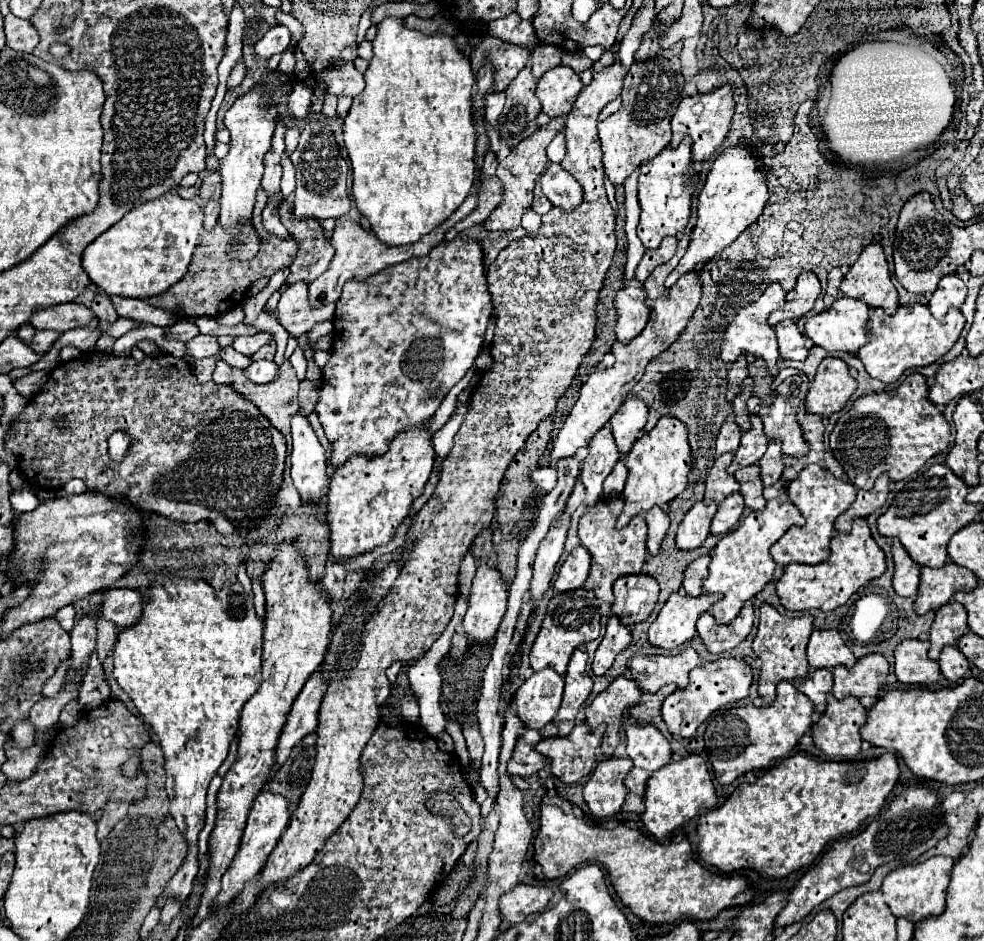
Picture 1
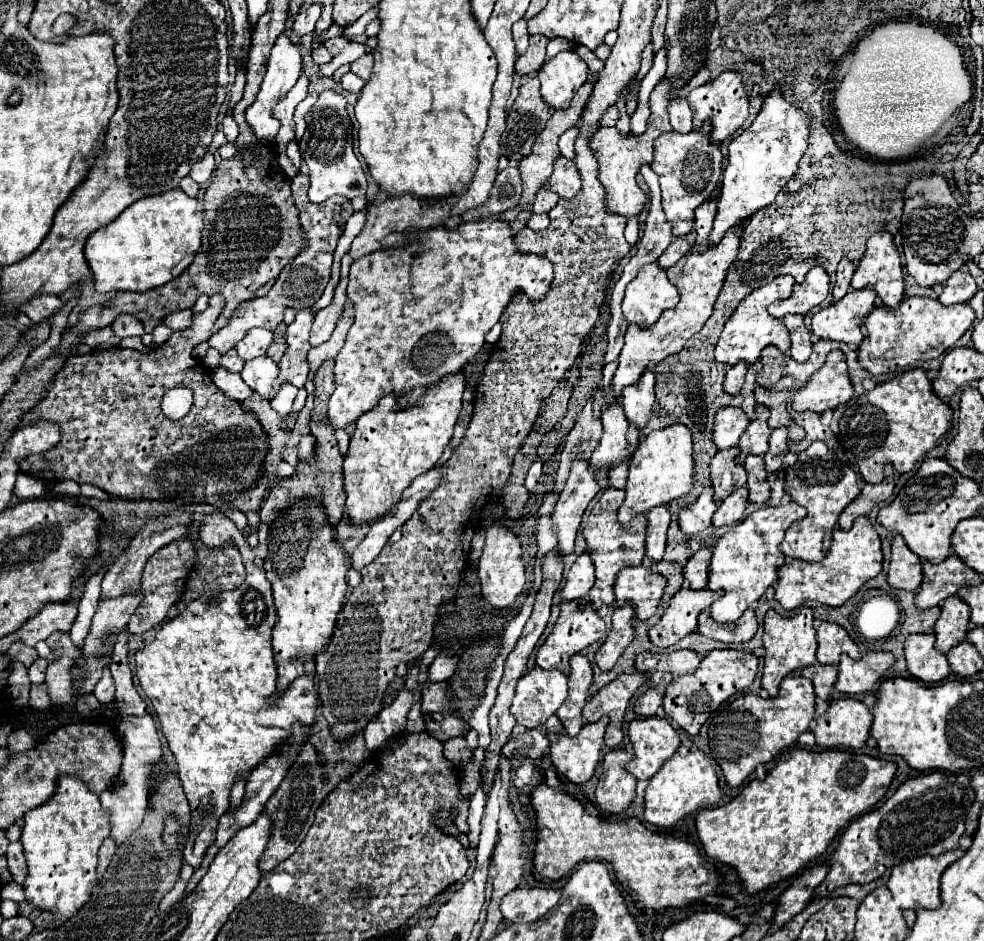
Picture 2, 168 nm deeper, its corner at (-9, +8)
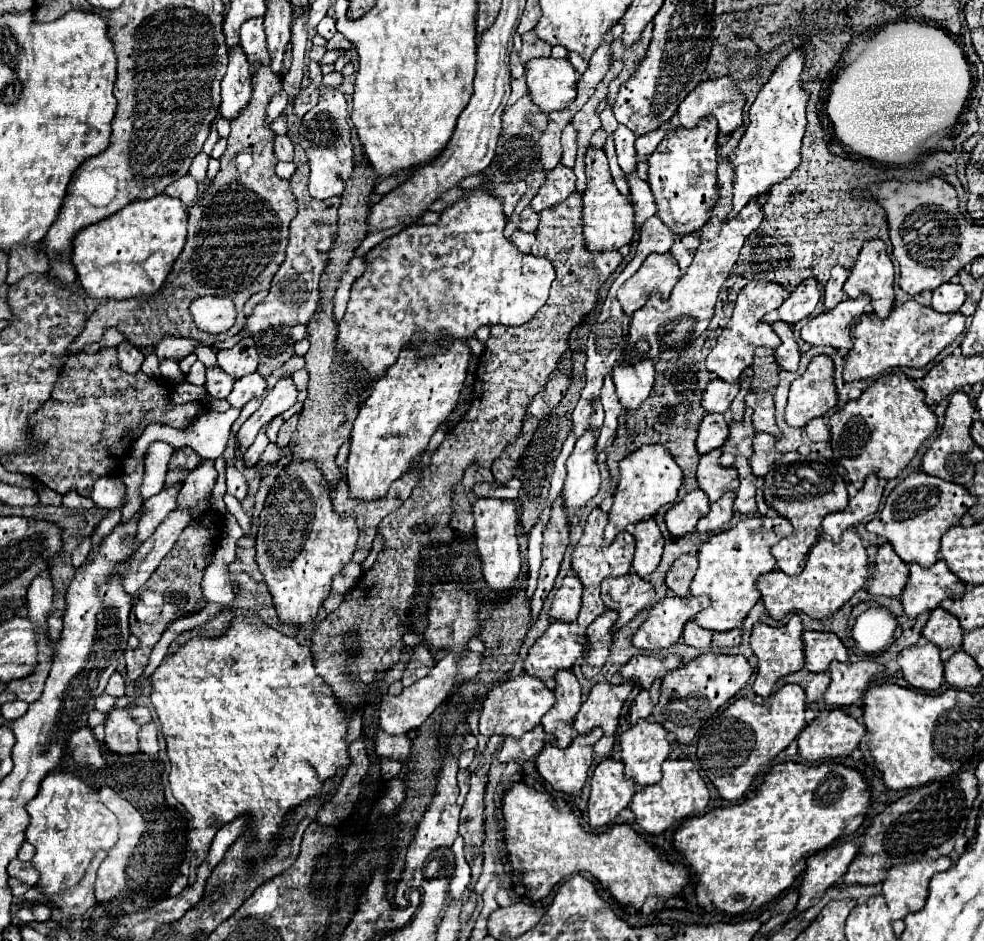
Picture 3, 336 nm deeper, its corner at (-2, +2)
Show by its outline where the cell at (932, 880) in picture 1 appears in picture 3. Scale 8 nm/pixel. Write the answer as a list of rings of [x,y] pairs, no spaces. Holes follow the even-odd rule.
[[[941,856],[937,860],[921,858],[909,864],[897,864],[889,868],[883,882],[883,896],[889,908],[891,920],[901,920],[911,912],[925,906],[927,886],[935,872],[945,872],[951,868],[951,858]]]

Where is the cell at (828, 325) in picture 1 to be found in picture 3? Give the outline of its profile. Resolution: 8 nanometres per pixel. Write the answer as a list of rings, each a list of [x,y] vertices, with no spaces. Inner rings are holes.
[[[859,296],[855,300],[843,300],[837,308],[821,312],[817,318],[809,320],[801,328],[801,338],[807,344],[825,344],[835,350],[849,350],[853,340],[849,336],[851,326],[867,312],[869,296]]]

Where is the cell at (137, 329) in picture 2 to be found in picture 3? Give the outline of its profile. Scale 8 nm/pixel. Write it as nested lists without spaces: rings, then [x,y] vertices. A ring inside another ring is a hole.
[[[121,342],[119,348],[117,348],[117,352],[119,352],[119,368],[123,372],[135,374],[135,372],[141,370],[141,364],[143,364],[145,356],[139,352],[139,348],[131,346],[129,342]]]

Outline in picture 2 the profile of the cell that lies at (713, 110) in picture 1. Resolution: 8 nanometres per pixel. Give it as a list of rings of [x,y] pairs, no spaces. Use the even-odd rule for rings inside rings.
[[[722,72],[716,80],[694,88],[688,94],[688,104],[694,114],[694,120],[692,120],[694,130],[700,128],[704,120],[712,122],[710,140],[714,144],[720,144],[730,134],[734,134],[734,130],[738,130],[744,124],[744,120],[748,118],[748,98],[746,98],[746,90],[742,86],[742,76],[738,72]]]

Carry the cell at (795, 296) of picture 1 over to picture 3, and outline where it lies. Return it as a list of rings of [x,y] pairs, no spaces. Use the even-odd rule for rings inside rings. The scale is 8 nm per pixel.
[[[807,278],[789,294],[789,298],[777,310],[765,314],[765,322],[773,324],[775,320],[783,320],[787,324],[797,324],[815,310],[819,298],[821,294],[817,290],[817,280]]]

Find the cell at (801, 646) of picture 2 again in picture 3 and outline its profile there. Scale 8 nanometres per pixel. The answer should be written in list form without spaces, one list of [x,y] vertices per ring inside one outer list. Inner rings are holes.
[[[793,614],[793,618],[785,626],[781,626],[781,628],[773,628],[773,626],[763,624],[763,622],[753,626],[753,630],[751,630],[751,648],[753,648],[755,656],[759,658],[757,678],[753,682],[753,692],[755,694],[767,698],[773,692],[773,686],[775,686],[775,682],[779,678],[791,674],[791,672],[803,670],[805,660],[803,660],[801,636],[803,636],[803,624],[801,624],[799,614]]]

